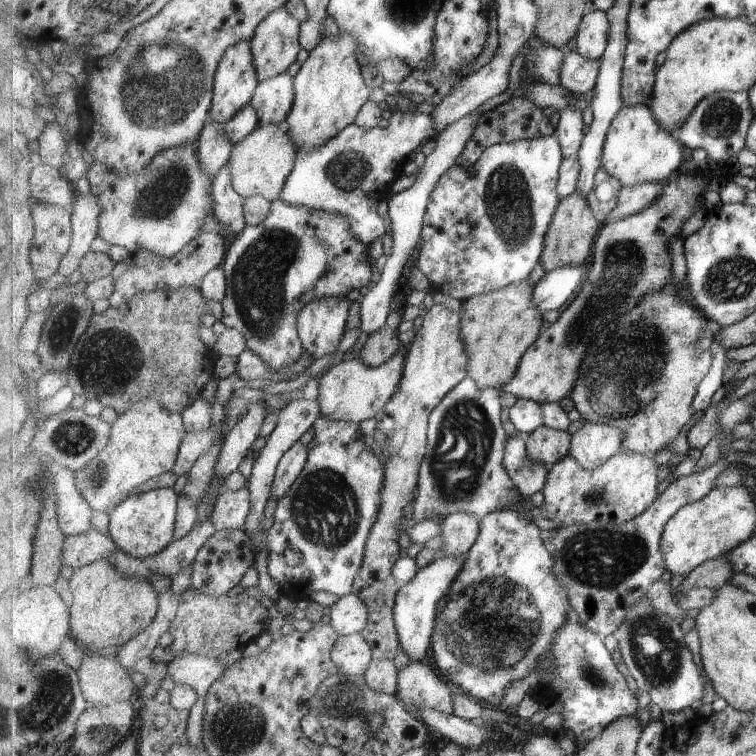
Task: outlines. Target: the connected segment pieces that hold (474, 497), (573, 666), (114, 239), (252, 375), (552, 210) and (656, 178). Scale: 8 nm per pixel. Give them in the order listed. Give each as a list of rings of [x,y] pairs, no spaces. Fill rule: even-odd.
[[[467,378],[433,409],[429,417],[428,453],[420,468],[420,484],[416,490],[417,498],[414,498],[413,505],[415,514],[412,516],[415,516],[417,522],[425,522],[436,515],[445,520],[458,512],[476,516],[481,522],[488,514],[517,506],[529,519],[533,518],[529,504],[524,503],[523,496],[505,468],[504,458],[508,437],[501,422],[503,406],[499,396],[501,394],[497,389],[481,389],[477,386],[477,382]]]
[[[577,613],[571,614],[567,624],[558,632],[548,658],[540,663],[540,669],[555,664],[558,675],[551,690],[555,696],[559,696],[557,700],[564,703],[561,712],[565,717],[564,727],[571,730],[572,736],[577,736],[578,747],[600,737],[618,718],[635,717],[638,713],[637,697],[633,696],[625,676],[619,672],[605,638],[589,630]]]
[[[191,144],[164,150],[139,174],[118,175],[104,164],[92,163],[85,177],[102,208],[99,237],[131,253],[148,250],[171,258],[201,234],[205,218],[215,210],[213,179],[201,168],[199,153]]]
[[[251,349],[243,351],[238,356],[237,370],[235,374],[244,381],[255,380],[255,378],[267,380],[271,382],[278,382],[302,372],[305,368],[313,362],[310,355],[301,357],[297,362],[274,371],[268,363],[266,363],[257,353]]]
[[[555,134],[493,145],[484,150],[480,160],[472,167],[455,164],[441,177],[425,213],[422,247],[416,260],[416,267],[427,276],[434,292],[462,302],[529,279],[531,272],[540,264],[546,234],[561,202],[557,187],[564,159],[564,148]],[[465,220],[470,224],[469,233],[459,236],[455,226]]]
[[[648,103],[628,107],[625,105],[609,127],[602,154],[602,167],[612,176],[621,181],[623,187],[632,187],[641,183],[660,183],[667,180],[673,172],[683,164],[683,144],[657,122]]]

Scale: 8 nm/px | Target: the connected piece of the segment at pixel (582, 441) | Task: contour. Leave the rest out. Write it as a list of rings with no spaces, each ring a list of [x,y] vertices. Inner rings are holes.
[[[587,421],[572,434],[570,455],[583,468],[595,470],[621,452],[624,438],[621,429]]]

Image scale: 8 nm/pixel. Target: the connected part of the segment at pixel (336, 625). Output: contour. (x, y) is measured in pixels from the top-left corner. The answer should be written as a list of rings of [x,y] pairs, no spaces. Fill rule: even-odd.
[[[351,593],[340,597],[331,607],[330,623],[340,636],[360,633],[367,626],[369,613],[366,602]]]

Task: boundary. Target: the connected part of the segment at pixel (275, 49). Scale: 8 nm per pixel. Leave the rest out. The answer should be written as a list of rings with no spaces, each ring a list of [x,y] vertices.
[[[283,7],[272,12],[257,26],[256,33],[250,42],[260,82],[287,72],[291,68],[291,64],[297,62],[297,56],[299,56],[302,48],[300,45],[301,23],[300,20],[289,14],[289,11]]]

